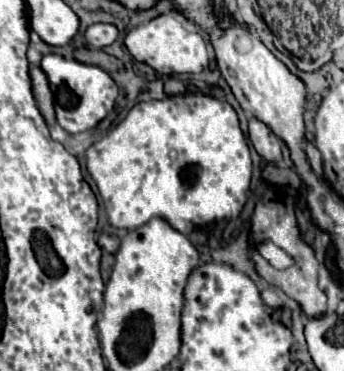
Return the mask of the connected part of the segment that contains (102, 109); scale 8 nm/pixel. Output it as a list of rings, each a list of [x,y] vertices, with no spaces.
[[[45,55],[41,59],[41,69],[47,75],[49,89],[53,91],[53,97],[55,97],[57,123],[67,133],[91,131],[99,121],[103,121],[113,111],[119,89],[113,77],[105,73],[101,67],[83,65],[75,59],[63,59],[61,55]]]

